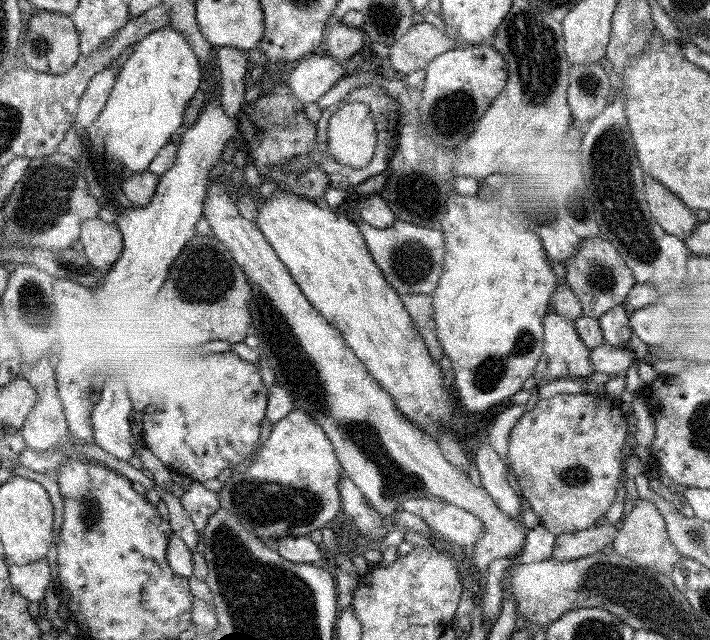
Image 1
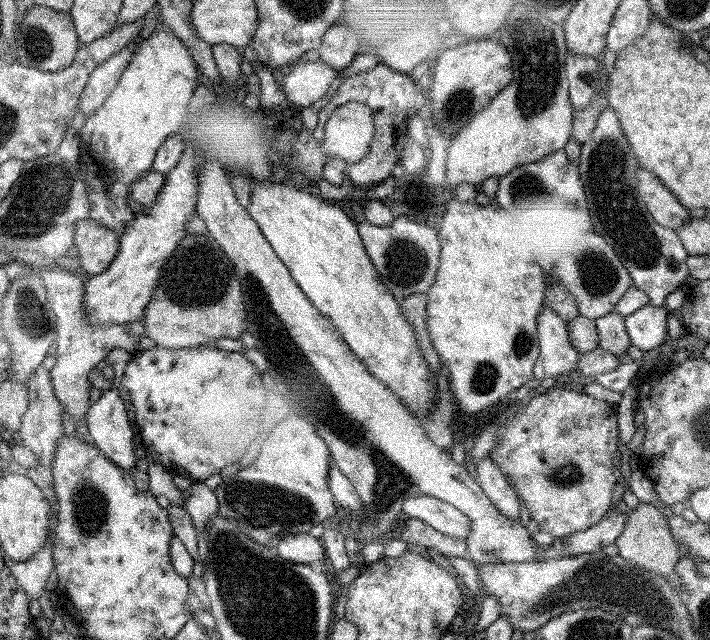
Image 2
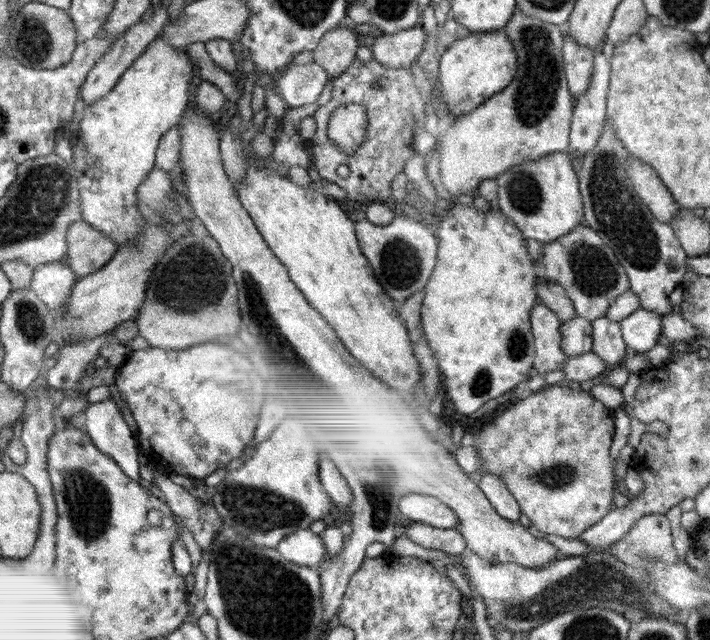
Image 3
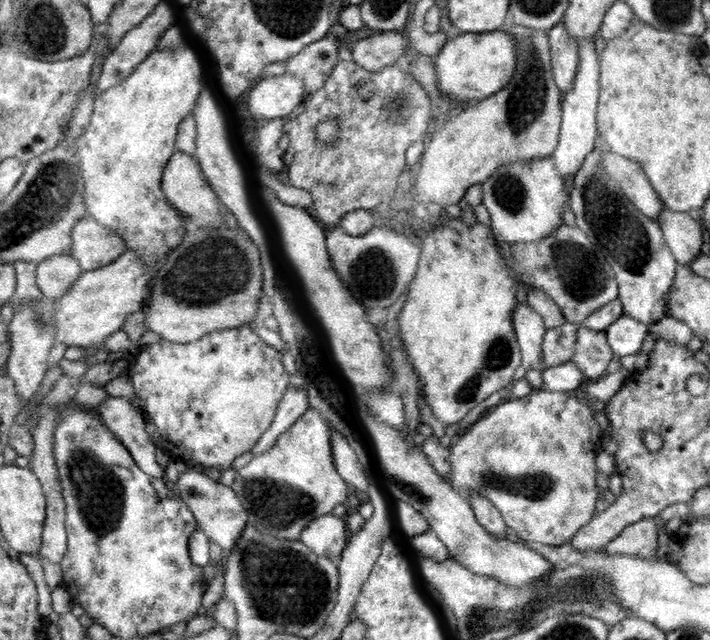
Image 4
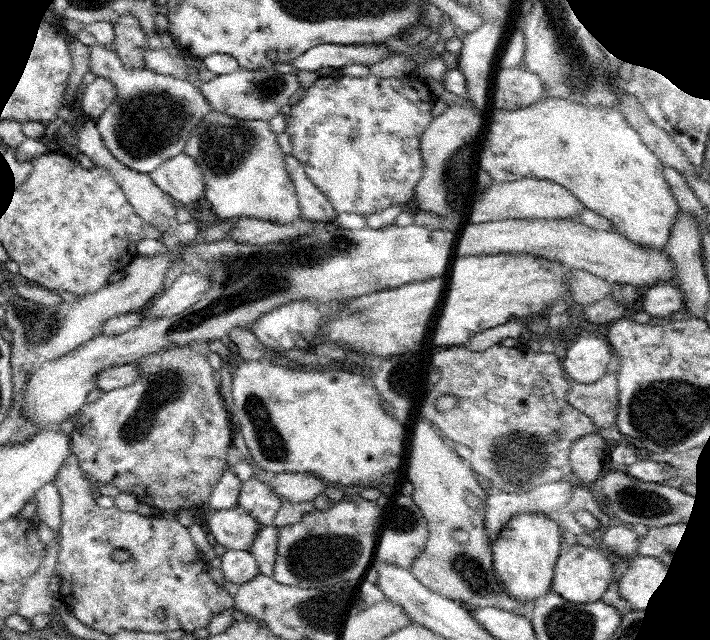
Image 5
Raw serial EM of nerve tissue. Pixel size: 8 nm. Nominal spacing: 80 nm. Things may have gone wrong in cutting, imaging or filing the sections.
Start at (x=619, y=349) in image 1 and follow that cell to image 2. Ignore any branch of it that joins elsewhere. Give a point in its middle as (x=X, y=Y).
(x=599, y=362)

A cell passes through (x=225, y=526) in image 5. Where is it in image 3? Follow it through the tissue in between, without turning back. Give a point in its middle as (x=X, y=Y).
(x=607, y=338)

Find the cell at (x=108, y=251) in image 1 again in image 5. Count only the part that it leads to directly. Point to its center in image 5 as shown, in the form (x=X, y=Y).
(x=512, y=89)

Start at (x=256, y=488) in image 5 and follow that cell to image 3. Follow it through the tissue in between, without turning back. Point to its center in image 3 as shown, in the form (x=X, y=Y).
(x=577, y=335)

